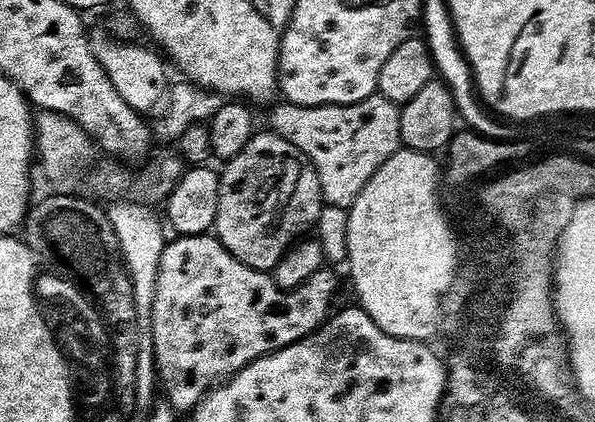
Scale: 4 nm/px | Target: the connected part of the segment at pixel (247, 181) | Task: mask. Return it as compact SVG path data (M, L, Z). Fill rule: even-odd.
M272 131L254 132L253 137L229 161L224 162L220 170L221 198L217 208L215 236L218 241L243 263L252 269L272 270L285 250L302 236L304 229L313 229L323 206L319 175L313 170L313 164L291 143L287 143Z

